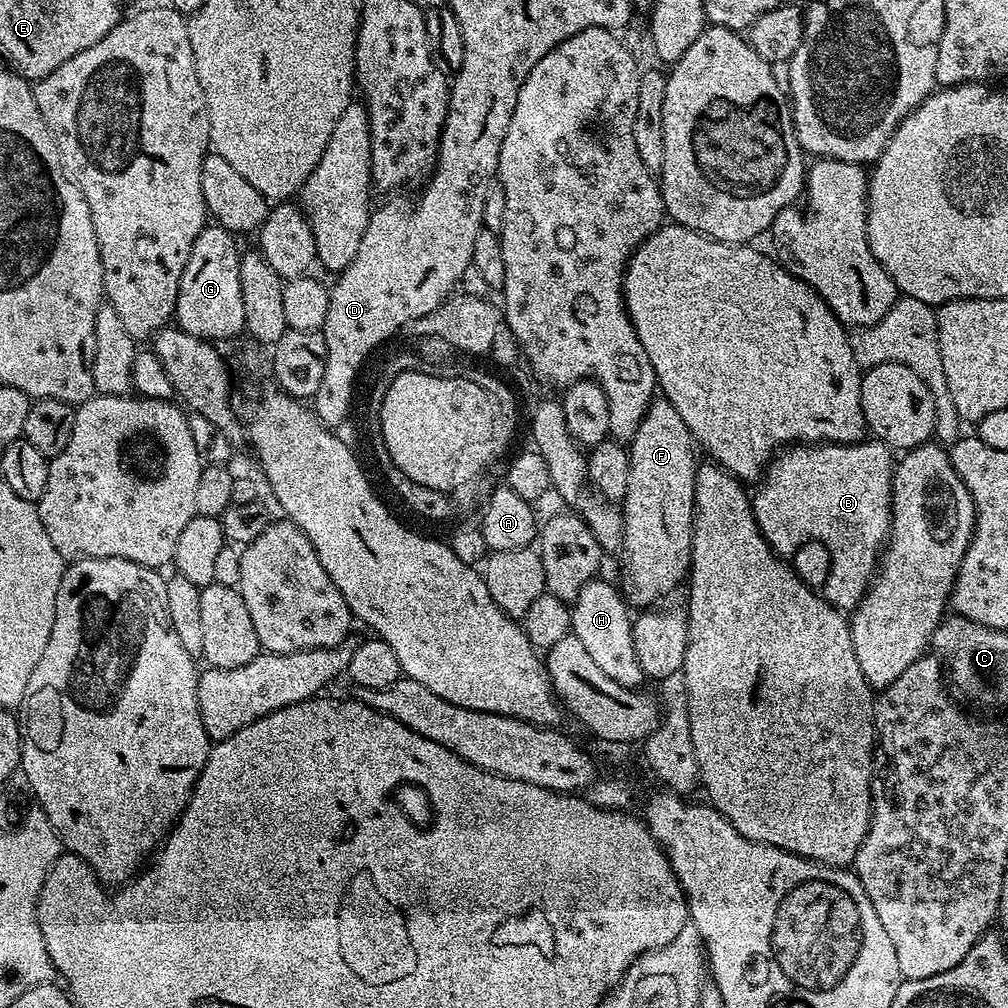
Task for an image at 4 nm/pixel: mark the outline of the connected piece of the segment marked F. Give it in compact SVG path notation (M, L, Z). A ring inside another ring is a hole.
M656 398L645 407L643 413L638 420L638 431L636 437L630 443L630 455L632 458L632 481L628 483L628 492L624 495L622 501L622 511L624 513L624 542L622 545L622 557L624 556L624 584L622 583L622 592L629 605L644 604L640 606L652 606L663 596L668 596L676 587L683 585L689 579L690 569L692 566L691 550L692 550L692 521L696 514L696 470L698 459L694 453L688 449L690 445L690 437L688 435L688 427L686 422L682 422L682 414L678 414L678 410L672 408L671 402L663 398Z

